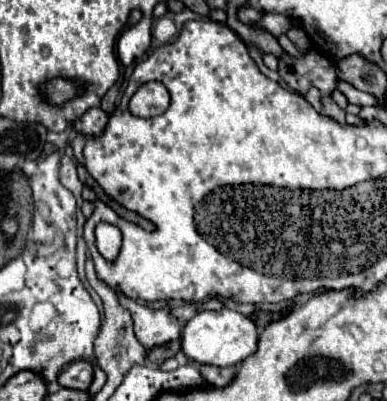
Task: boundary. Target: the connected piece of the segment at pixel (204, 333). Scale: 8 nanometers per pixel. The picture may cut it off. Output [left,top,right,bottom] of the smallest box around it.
[181,310,257,366]

